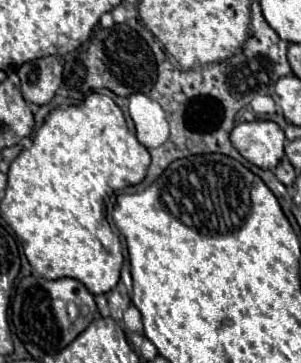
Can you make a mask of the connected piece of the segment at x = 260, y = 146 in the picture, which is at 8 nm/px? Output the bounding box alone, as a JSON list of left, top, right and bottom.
[230,121,284,169]

